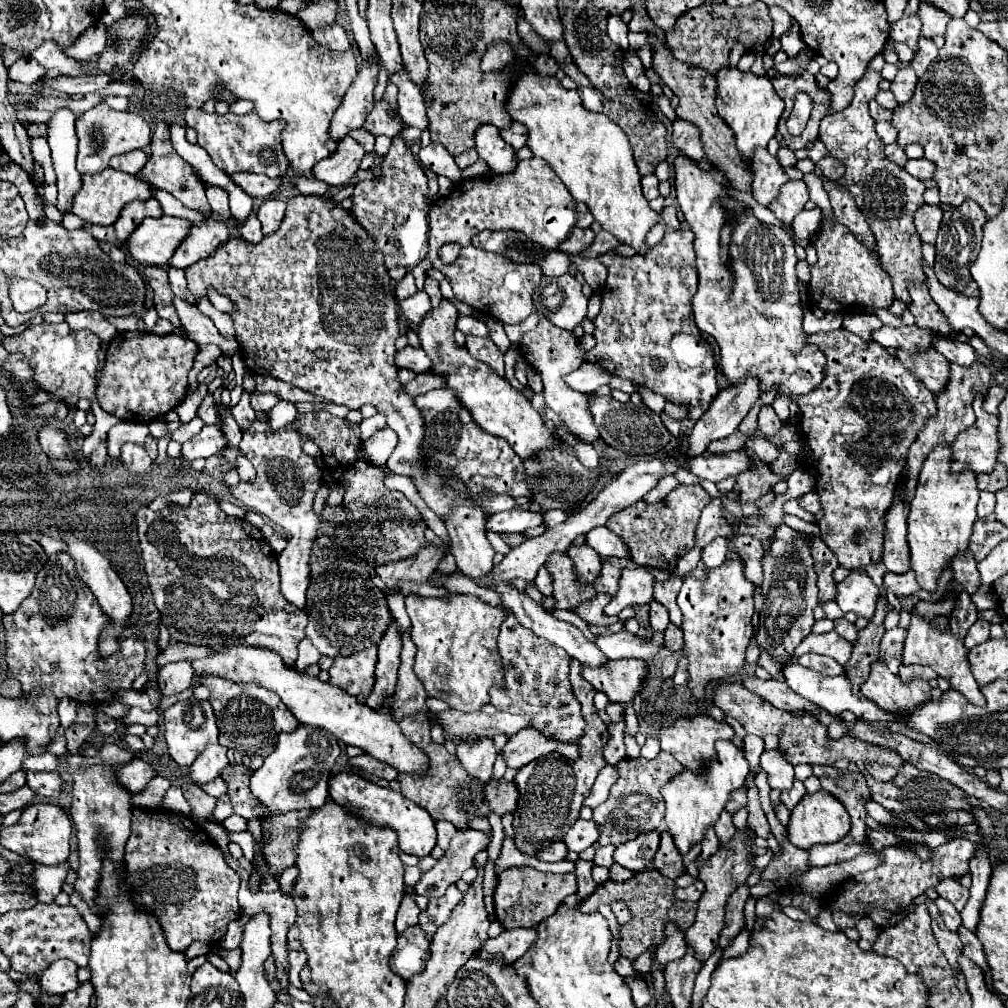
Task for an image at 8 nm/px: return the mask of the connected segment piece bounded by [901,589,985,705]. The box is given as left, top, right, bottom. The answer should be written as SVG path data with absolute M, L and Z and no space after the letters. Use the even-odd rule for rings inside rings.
M955 589L949 591L951 597L955 599L955 609L949 617L949 625L945 631L937 629L935 623L931 623L931 619L919 615L915 611L915 607L911 607L911 623L909 623L909 629L907 629L907 639L903 643L903 663L905 665L913 665L913 663L921 663L921 665L929 665L931 669L937 671L939 677L947 679L951 683L953 689L961 691L973 705L985 705L985 699L979 691L979 685L977 681L973 679L973 673L969 669L969 661L967 661L967 649L963 647L963 639L969 631L969 627L977 621L977 609L975 609L975 603L971 601L969 593L967 591L961 591L961 593L955 593Z

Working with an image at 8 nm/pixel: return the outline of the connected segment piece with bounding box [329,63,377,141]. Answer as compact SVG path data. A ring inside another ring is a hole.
M361 63L361 71L353 85L347 89L341 107L335 111L331 119L331 139L341 141L349 131L361 129L365 123L365 115L373 109L373 89L377 79L377 65Z

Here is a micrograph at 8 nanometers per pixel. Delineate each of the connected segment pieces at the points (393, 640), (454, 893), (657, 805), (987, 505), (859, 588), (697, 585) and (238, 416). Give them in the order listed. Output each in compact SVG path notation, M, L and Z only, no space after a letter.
M393 623L379 643L379 659L375 667L375 687L365 701L365 705L369 705L371 709L383 707L383 701L389 695L393 695L395 683L397 683L397 669L401 665L399 653L401 653L401 637L397 631L397 623Z
M451 885L443 897L429 899L427 909L419 913L419 927L425 931L425 935L429 935L429 939L435 935L437 927L445 923L445 919L449 919L449 913L457 907L461 897L461 891L455 885Z
M661 751L651 761L647 761L643 757L639 757L639 759L625 757L615 767L619 771L619 777L611 787L609 799L593 809L593 821L599 827L599 841L597 843L617 847L621 843L635 839L637 835L641 835L645 831L663 827L665 801L663 801L659 789L665 781L679 775L683 771L683 767L681 767L681 763L677 763L677 759L673 755L669 755L665 751Z
M983 491L981 499L979 499L979 505L977 505L977 515L987 517L989 513L993 513L993 509L995 509L995 495Z
M855 569L837 587L837 605L841 609L851 609L859 617L871 619L875 613L875 603L879 597L879 587L863 569Z
M727 559L721 567L705 569L707 579L699 581L683 577L677 603L683 611L683 655L689 659L689 689L697 699L703 699L703 689L709 681L735 675L745 663L745 649L749 645L753 627L751 615L755 583L743 573L743 561Z
M243 391L241 401L231 409L231 413L233 413L233 417L235 417L235 421L239 423L241 429L247 429L251 425L251 421L255 421L255 411L253 411L253 407L249 403L249 397L251 395L247 391Z

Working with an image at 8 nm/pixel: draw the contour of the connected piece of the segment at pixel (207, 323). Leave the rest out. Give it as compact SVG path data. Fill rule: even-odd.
M173 297L173 307L175 307L177 315L179 315L181 325L187 331L187 337L197 343L197 345L215 343L227 355L233 355L239 349L235 339L225 339L225 337L219 335L219 331L213 325L213 321L207 315L203 315L197 309L197 305L191 305L191 303L187 303L187 301L179 299L179 297Z

